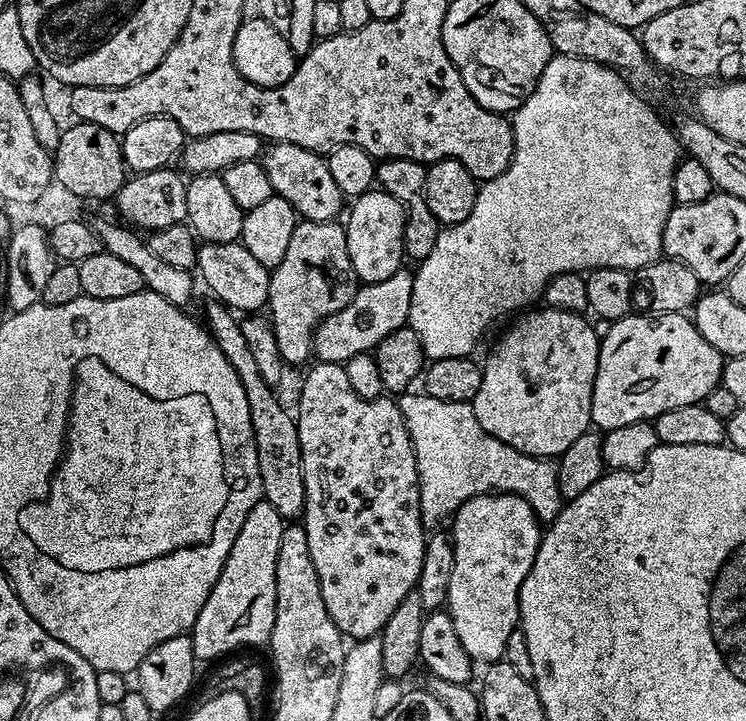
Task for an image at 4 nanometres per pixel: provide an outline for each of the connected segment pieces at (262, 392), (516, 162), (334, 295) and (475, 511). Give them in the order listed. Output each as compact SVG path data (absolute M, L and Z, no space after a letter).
M215 298L209 301L204 308L206 327L216 341L218 350L226 354L226 362L234 366L242 382L242 390L246 390L246 402L250 406L250 426L254 426L254 446L258 450L258 474L262 478L264 491L262 498L270 502L270 506L274 506L274 510L278 510L278 514L286 522L295 521L303 517L306 502L302 446L298 438L296 417L291 411L284 409L283 402L272 393L275 392L273 385L267 384L262 378L262 373L250 354L250 346L246 346L246 337L242 335L237 313Z
M559 54L553 55L552 59L545 63L544 73L536 78L536 88L533 92L529 92L527 98L520 101L520 107L515 109L511 117L514 150L510 158L510 166L506 166L506 170L502 170L498 178L485 180L480 184L480 193L474 202L474 210L470 210L470 218L466 218L466 222L461 224L441 227L438 242L434 242L434 250L430 250L428 257L419 261L417 268L420 269L415 269L412 281L416 285L416 292L410 294L407 327L412 328L414 334L418 334L418 342L422 342L422 350L429 361L472 356L475 353L476 339L499 316L504 316L507 312L519 313L535 305L543 297L544 287L558 274L567 272L587 274L594 268L635 270L661 259L666 218L674 207L672 179L676 173L676 165L682 159L682 147L676 138L676 133L672 131L671 123L660 116L663 115L636 93L614 68L607 68L604 64L593 60Z
M301 219L290 238L290 246L282 262L271 269L266 305L285 365L309 363L314 352L317 326L330 314L340 312L342 306L354 298L357 287L354 266L350 266L350 250L346 250L344 224L330 220Z
M501 492L479 494L463 502L451 524L454 569L446 608L473 661L495 663L503 657L506 640L518 626L521 584L537 556L542 526L528 501Z

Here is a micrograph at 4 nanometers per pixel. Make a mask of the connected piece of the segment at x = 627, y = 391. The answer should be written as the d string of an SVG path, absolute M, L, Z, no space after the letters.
M682 312L636 315L629 314L621 320L611 321L607 325L608 333L603 333L600 341L592 395L592 424L600 430L630 426L630 422L639 420L655 421L657 416L666 414L666 410L701 403L722 384L725 357L702 338L691 315Z

